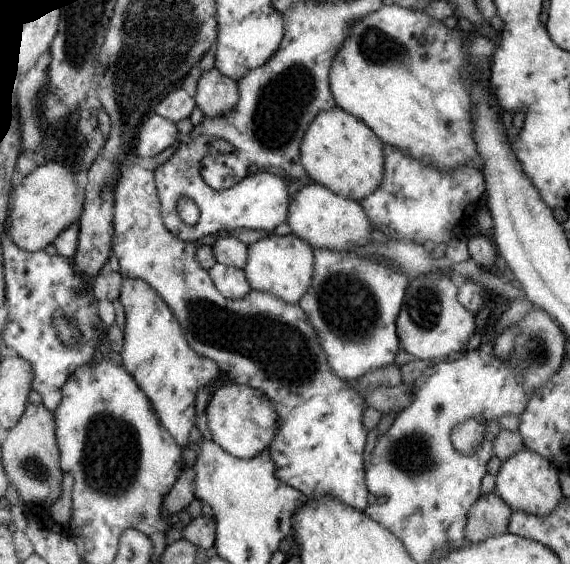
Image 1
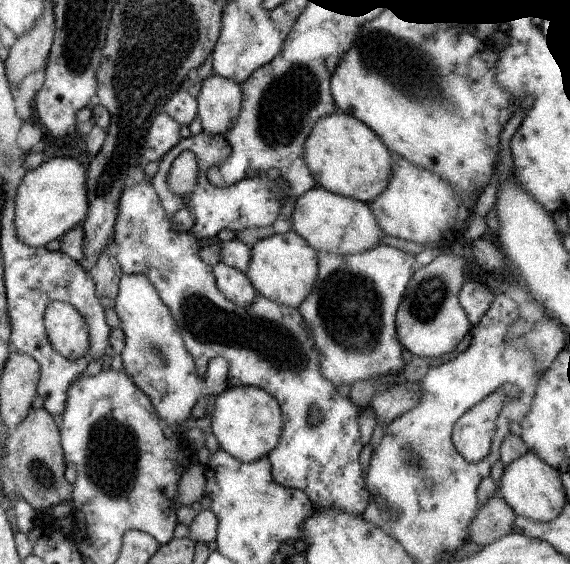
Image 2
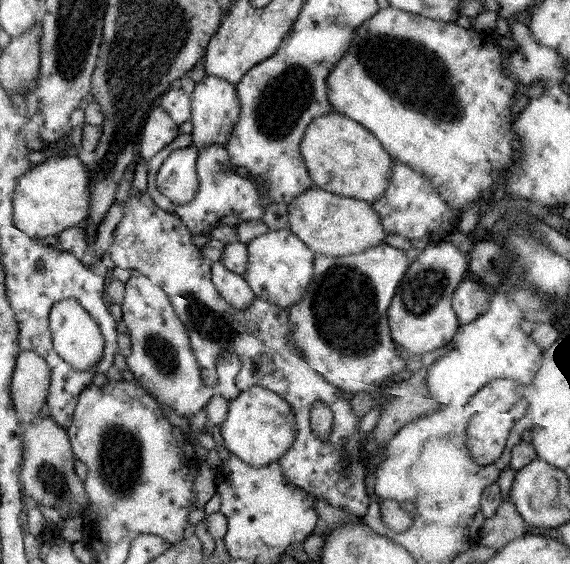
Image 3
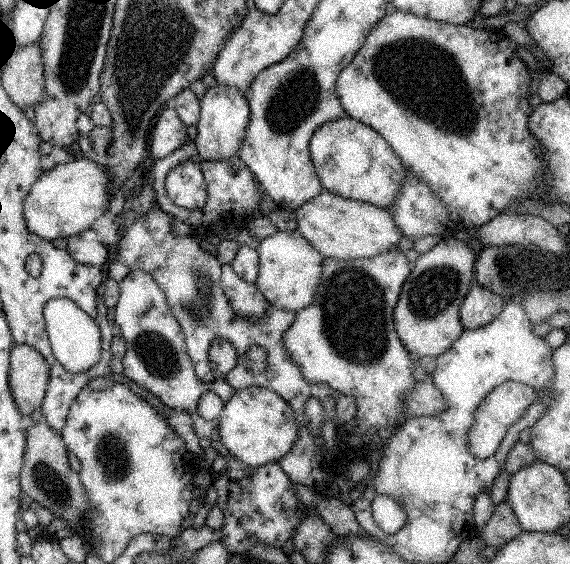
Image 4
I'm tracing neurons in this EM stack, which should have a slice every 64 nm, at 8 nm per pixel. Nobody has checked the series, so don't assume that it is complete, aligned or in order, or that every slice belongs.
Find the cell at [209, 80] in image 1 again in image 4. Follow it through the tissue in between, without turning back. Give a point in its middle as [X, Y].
[225, 112]

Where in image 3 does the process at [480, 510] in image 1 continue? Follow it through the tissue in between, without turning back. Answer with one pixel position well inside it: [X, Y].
[506, 526]

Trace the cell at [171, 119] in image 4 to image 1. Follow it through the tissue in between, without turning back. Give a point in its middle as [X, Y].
[157, 135]

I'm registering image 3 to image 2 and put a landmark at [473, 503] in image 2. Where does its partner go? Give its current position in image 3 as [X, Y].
[480, 505]

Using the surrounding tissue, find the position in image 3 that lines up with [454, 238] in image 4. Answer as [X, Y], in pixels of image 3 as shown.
[447, 236]

